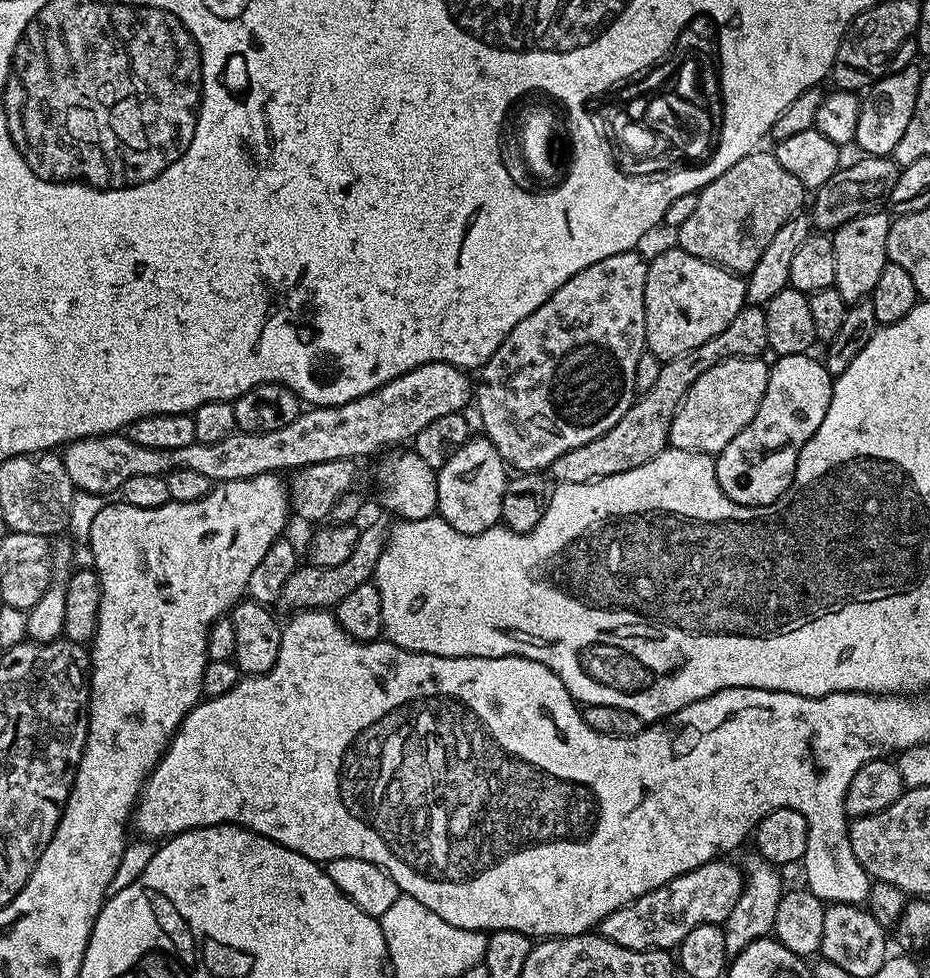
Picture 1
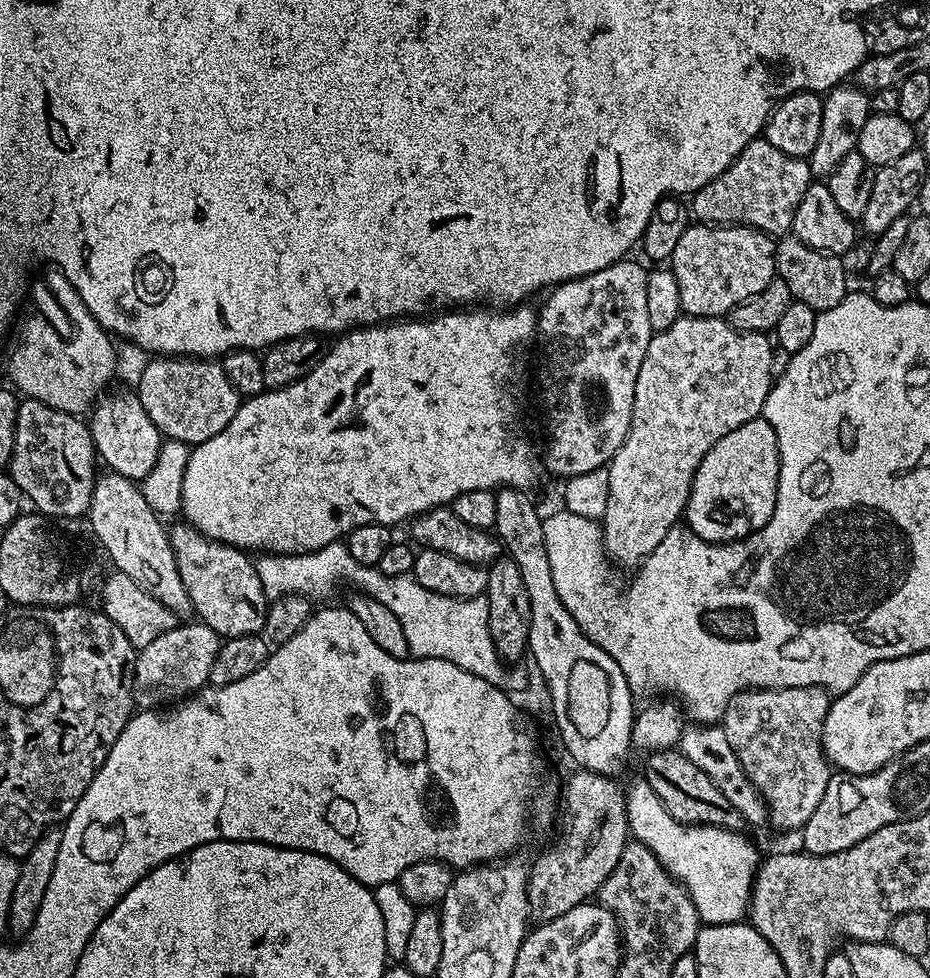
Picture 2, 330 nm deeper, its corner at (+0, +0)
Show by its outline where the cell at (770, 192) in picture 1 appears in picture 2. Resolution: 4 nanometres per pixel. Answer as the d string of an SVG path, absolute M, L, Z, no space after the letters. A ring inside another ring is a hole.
M757 138L740 151L736 161L722 174L691 193L690 212L702 224L739 224L779 238L791 233L794 210L798 210L802 194L806 194L812 183L814 177L807 159L782 154L770 142Z

